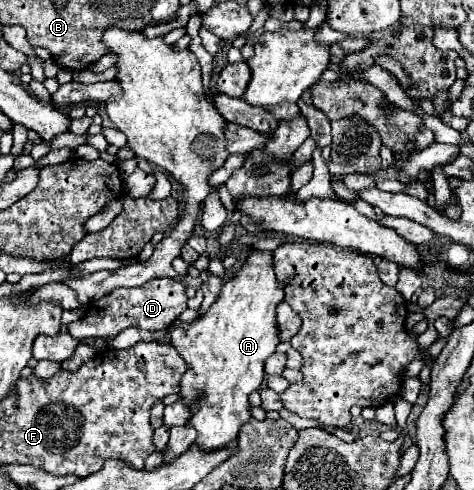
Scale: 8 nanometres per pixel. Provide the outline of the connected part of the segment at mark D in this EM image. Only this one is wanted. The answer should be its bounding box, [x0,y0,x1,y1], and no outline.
[68,279,188,339]

